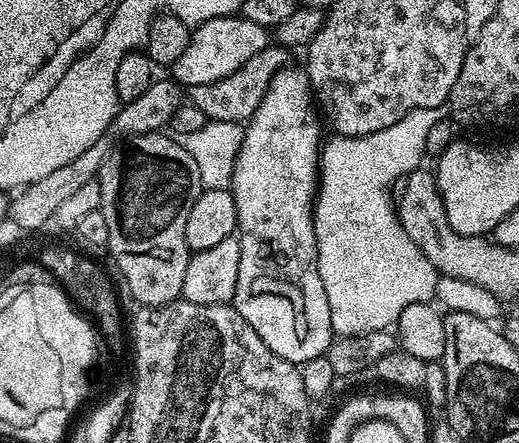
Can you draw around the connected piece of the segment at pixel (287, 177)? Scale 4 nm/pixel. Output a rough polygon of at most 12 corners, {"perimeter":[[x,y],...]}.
{"perimeter":[[276,71],[228,187],[232,305],[295,364],[335,337],[318,271],[317,117]]}

